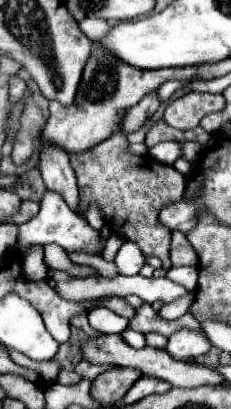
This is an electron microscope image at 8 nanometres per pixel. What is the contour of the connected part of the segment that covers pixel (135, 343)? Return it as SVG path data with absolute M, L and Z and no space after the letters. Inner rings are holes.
M126 329L123 331L121 336L126 341L126 343L136 349L143 348L146 345L144 334L133 331L131 329Z

